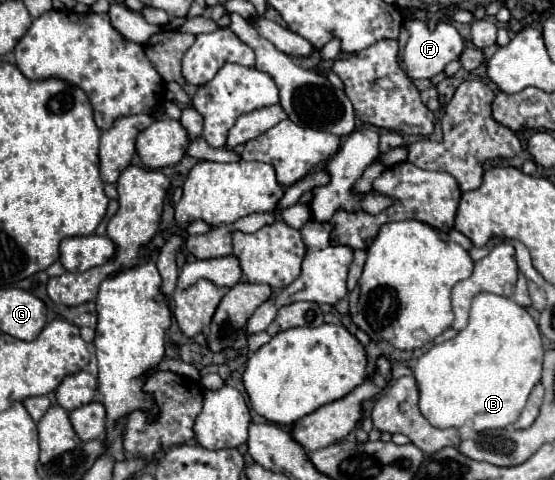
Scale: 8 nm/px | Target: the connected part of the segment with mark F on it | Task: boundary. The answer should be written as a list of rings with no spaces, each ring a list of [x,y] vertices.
[[[412,19],[406,21],[404,27],[408,29],[408,41],[402,51],[402,63],[404,63],[404,73],[410,79],[432,79],[434,75],[442,73],[444,67],[450,61],[454,61],[464,49],[464,41],[460,33],[446,21],[438,21],[436,27],[430,29],[424,19]]]

